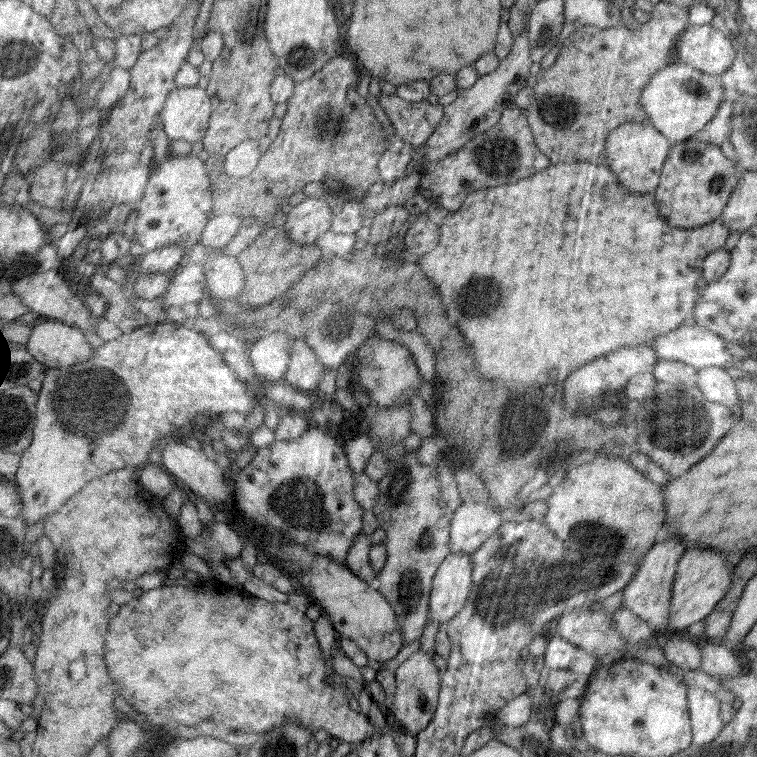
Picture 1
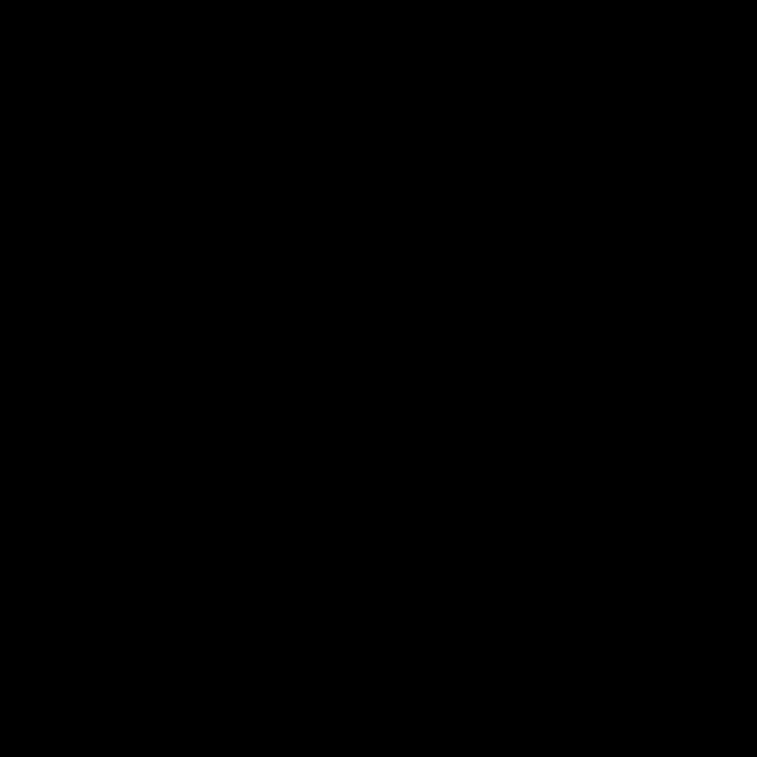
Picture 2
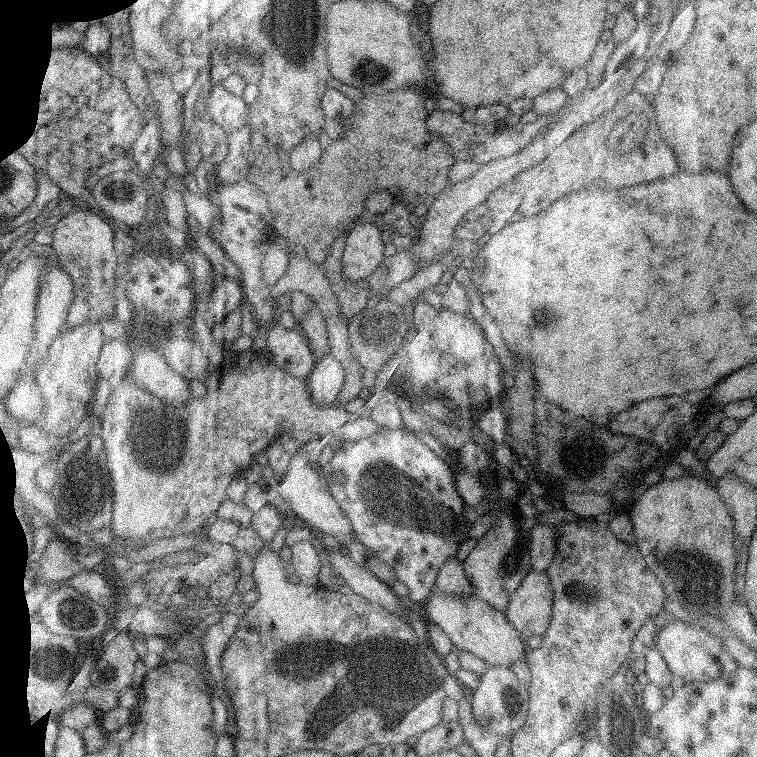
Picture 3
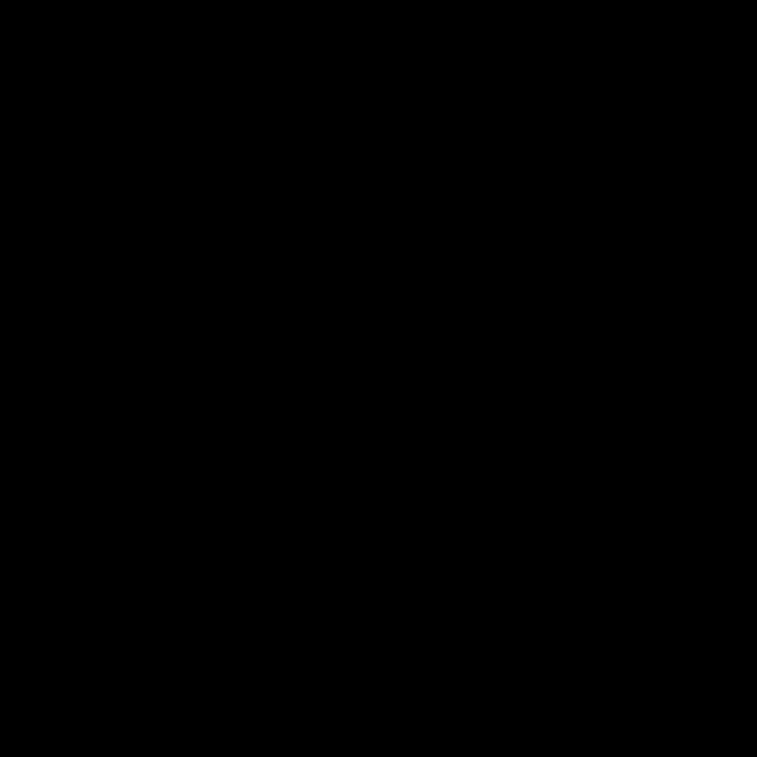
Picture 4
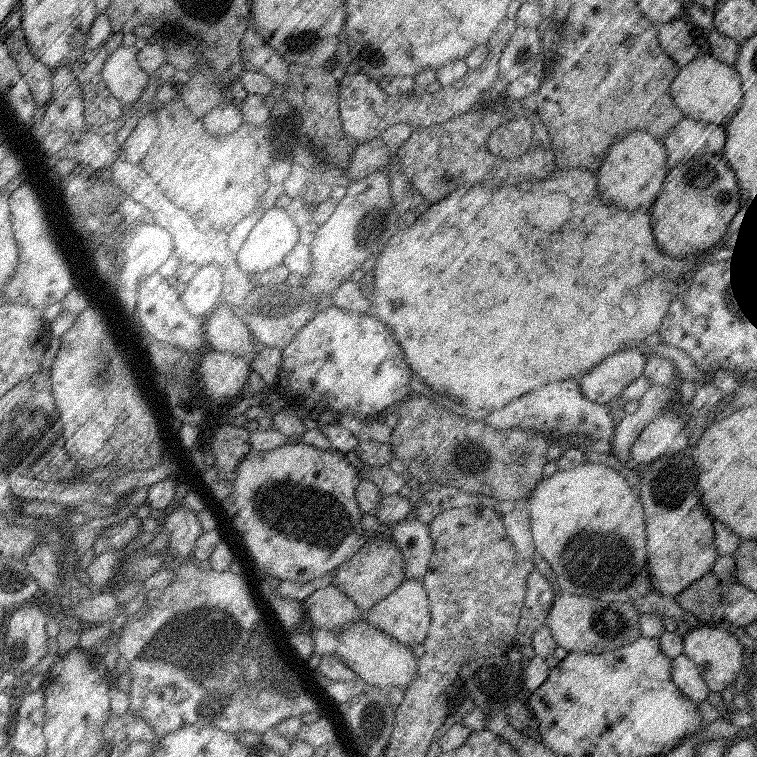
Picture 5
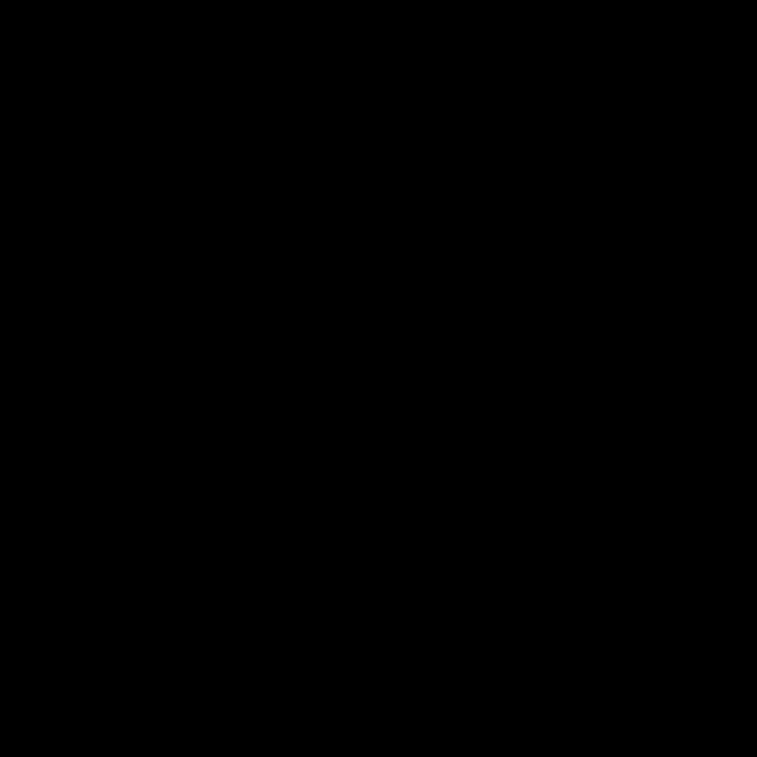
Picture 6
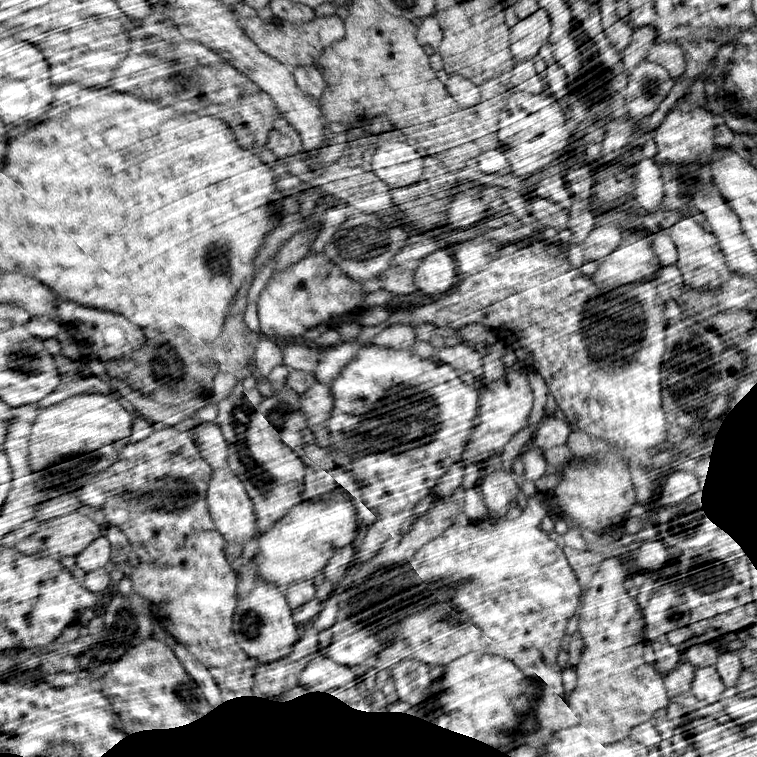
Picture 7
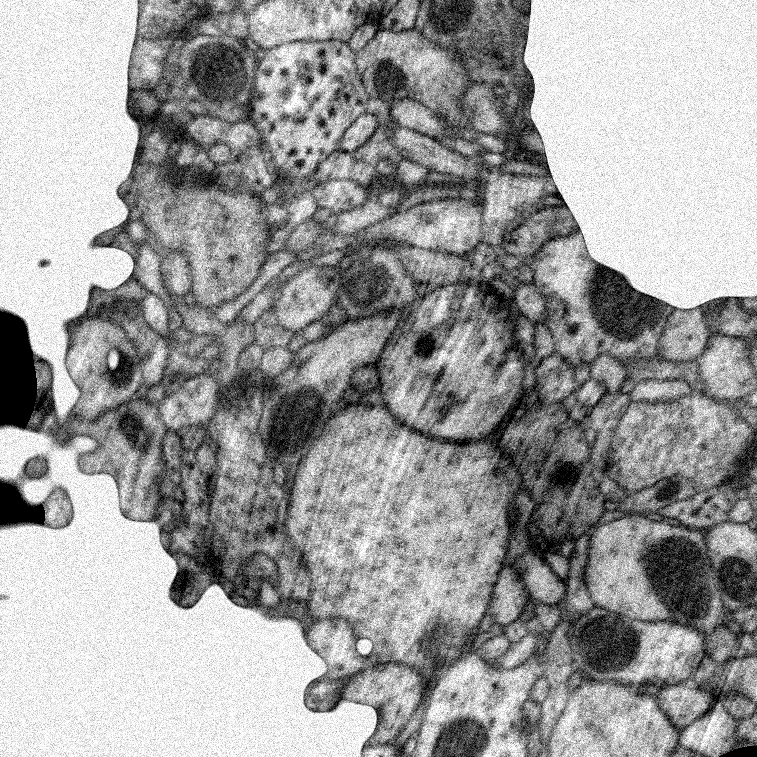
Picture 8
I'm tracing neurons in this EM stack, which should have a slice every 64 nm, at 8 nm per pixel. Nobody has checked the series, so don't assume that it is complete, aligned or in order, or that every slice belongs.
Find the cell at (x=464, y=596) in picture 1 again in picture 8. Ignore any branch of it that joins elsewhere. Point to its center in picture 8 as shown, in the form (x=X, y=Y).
(x=724, y=369)

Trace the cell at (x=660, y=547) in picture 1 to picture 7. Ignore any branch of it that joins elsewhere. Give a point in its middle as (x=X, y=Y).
(x=19, y=506)

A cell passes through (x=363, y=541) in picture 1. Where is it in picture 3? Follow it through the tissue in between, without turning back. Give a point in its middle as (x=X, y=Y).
(x=453, y=579)

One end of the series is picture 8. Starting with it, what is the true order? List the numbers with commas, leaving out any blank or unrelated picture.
8, 5, 3, 7, 1

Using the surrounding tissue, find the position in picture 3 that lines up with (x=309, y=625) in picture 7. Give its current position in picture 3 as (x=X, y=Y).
(x=465, y=692)

